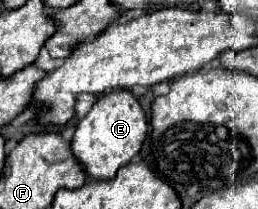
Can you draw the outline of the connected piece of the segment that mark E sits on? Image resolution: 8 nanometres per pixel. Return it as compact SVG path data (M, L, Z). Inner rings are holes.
M116 90L98 98L92 110L78 120L76 132L70 140L70 150L90 178L108 180L114 178L118 168L128 164L140 152L146 132L148 122L138 100L128 90Z

